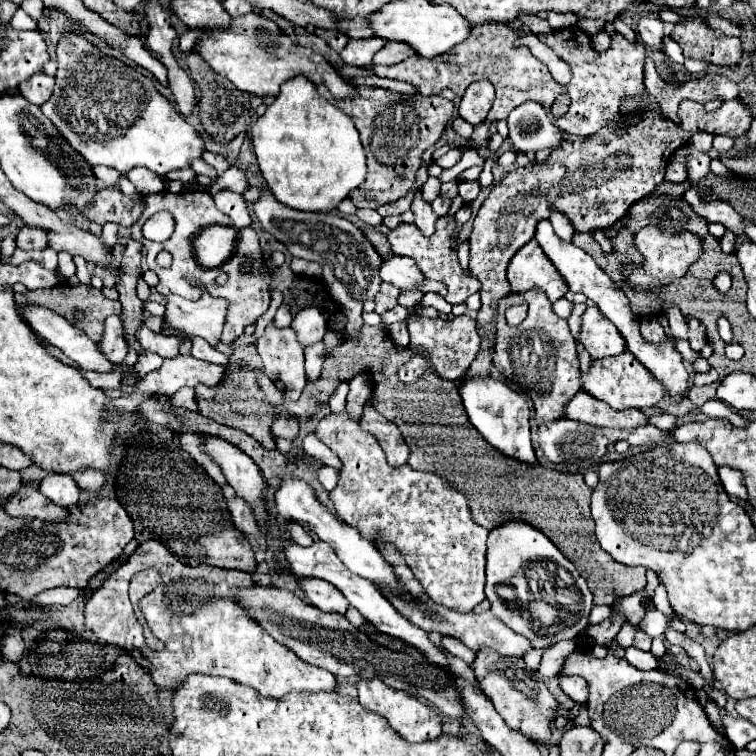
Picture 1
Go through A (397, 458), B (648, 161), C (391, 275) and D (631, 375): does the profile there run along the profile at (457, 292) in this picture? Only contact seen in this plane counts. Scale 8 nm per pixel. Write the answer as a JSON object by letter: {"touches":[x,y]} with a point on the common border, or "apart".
{"A":"apart","B":{"touches":[477,279]},"C":{"touches":[414,262]},"D":"apart"}

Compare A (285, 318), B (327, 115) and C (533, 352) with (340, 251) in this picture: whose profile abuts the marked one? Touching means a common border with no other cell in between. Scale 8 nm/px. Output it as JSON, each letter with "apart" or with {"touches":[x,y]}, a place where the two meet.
{"A":"apart","B":{"touches":[294,208]},"C":"apart"}

